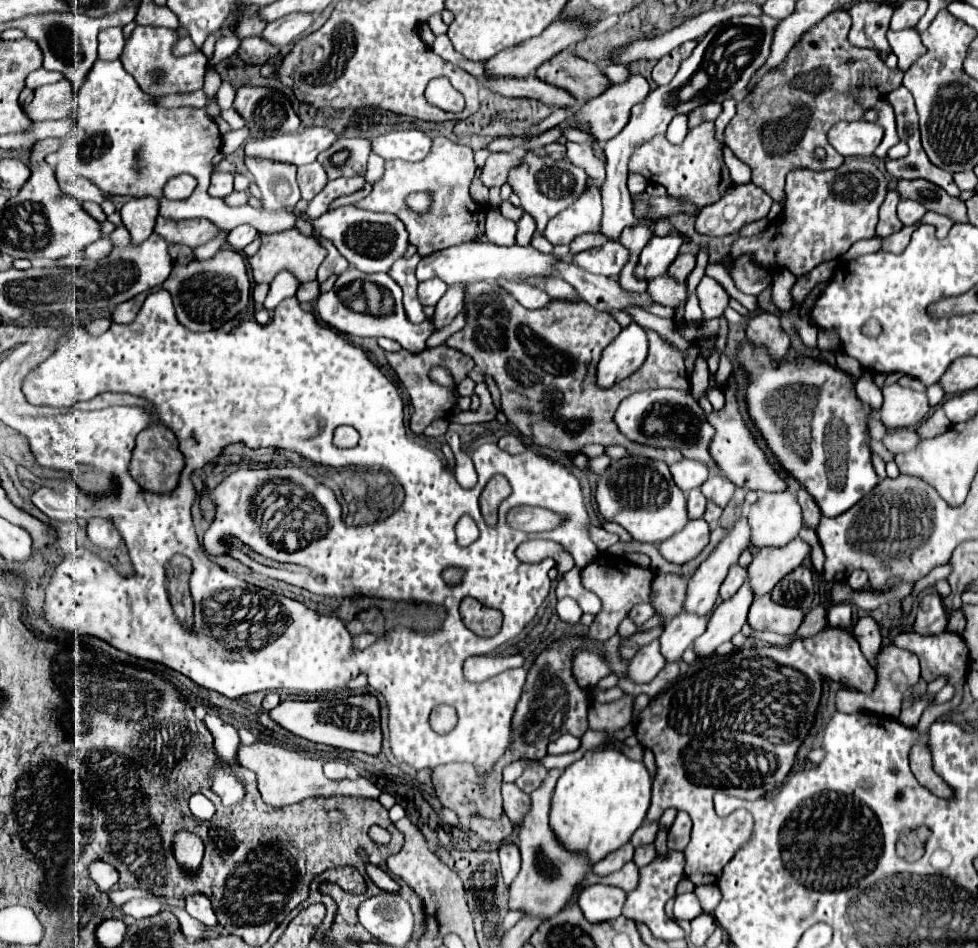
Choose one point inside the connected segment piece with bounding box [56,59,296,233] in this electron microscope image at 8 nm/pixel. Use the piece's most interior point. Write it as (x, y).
(115, 122)

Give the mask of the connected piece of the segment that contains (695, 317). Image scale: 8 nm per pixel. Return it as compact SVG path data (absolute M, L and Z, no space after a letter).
M695 292L690 294L687 298L684 318L687 321L694 322L698 322L703 319L703 312L699 306L699 300Z

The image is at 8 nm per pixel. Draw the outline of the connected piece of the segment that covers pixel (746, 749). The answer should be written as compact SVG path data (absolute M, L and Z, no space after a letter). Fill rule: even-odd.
M826 627L814 637L794 639L786 647L742 647L720 663L678 677L640 711L634 729L636 737L656 757L652 805L646 823L658 821L666 807L686 811L692 817L694 827L686 847L684 871L694 885L716 883L722 867L752 837L752 815L736 811L720 819L712 807L714 793L724 791L754 801L784 781L798 745L814 723L822 677L862 687L862 691L872 691L876 685L874 669L862 655L856 637L846 629ZM744 727L770 727L770 737Z

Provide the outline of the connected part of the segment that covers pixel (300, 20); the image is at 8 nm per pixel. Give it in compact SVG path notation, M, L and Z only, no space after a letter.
M290 13L278 21L272 21L264 33L262 39L266 39L272 45L284 47L292 41L296 41L298 37L302 37L302 33L314 23L314 15L312 13Z

